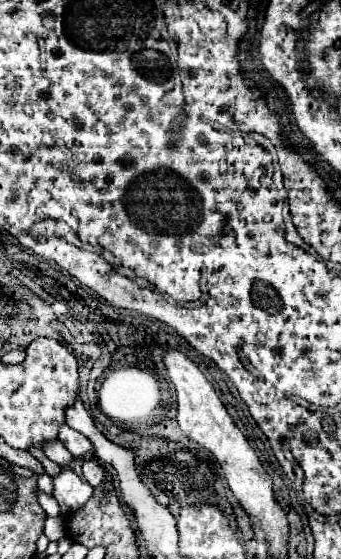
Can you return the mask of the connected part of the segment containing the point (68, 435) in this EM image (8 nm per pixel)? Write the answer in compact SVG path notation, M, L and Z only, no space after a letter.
M63 424L63 428L59 430L59 440L65 444L65 448L75 456L75 458L83 458L89 452L93 452L93 444L89 442L89 438L85 438L83 434L79 434L77 430L69 428L67 424Z

